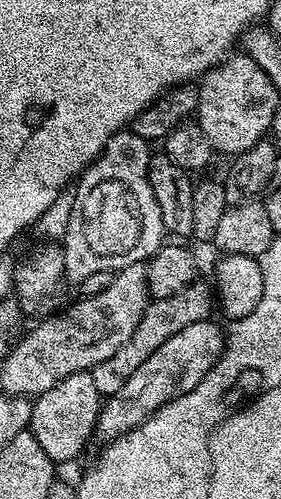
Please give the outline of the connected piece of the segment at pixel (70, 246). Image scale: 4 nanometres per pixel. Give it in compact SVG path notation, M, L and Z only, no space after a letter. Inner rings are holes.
M122 130L117 132L109 141L107 146L102 150L101 155L81 173L76 181L75 187L75 206L71 210L71 222L67 226L63 237L63 251L65 253L65 280L71 282L79 282L83 278L87 278L90 274L99 274L100 272L114 273L119 268L126 268L132 264L139 264L148 261L150 257L161 249L163 241L166 239L167 233L163 226L163 218L159 218L159 202L155 202L155 194L151 190L151 182L149 181L149 157L151 155L150 145L141 137L137 137L133 131Z

